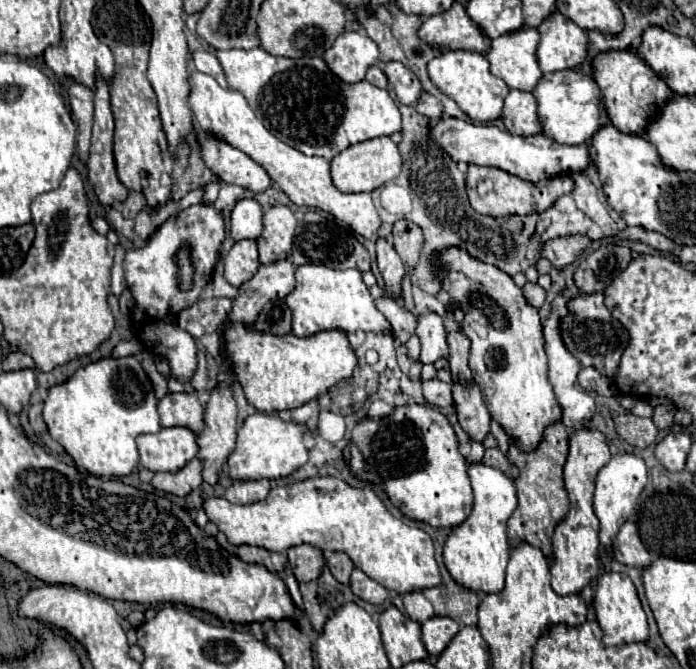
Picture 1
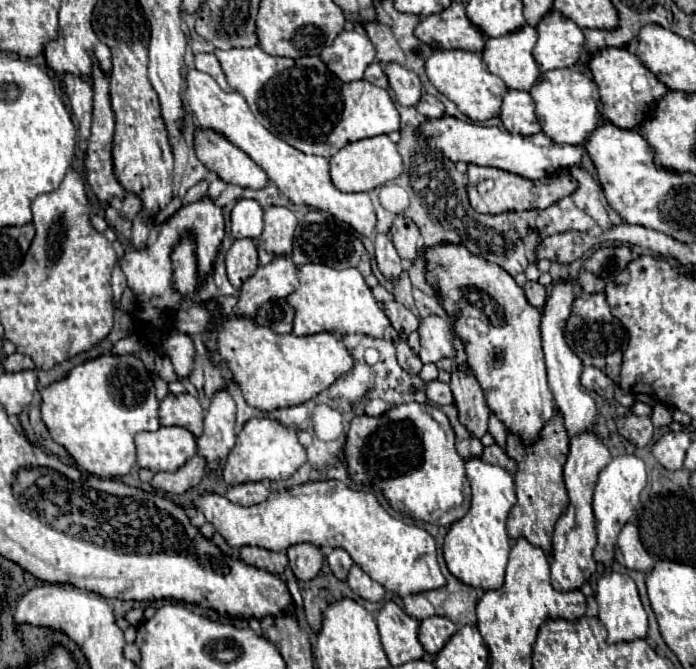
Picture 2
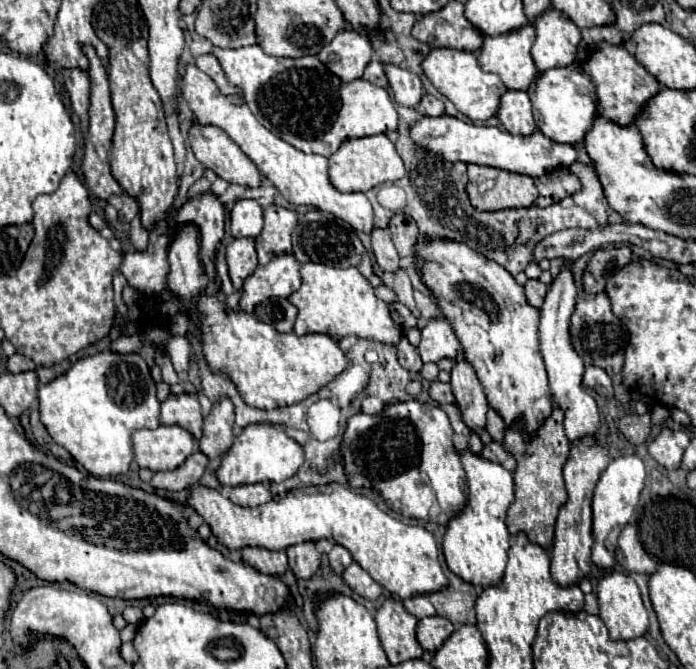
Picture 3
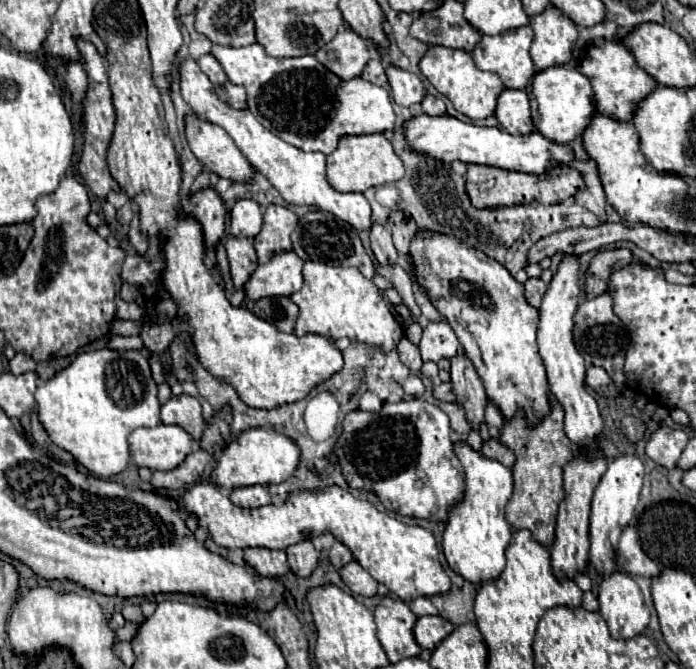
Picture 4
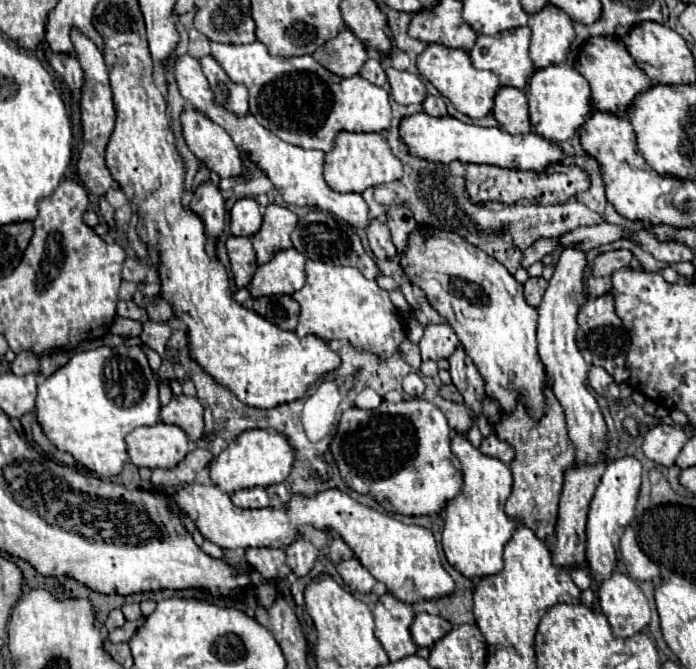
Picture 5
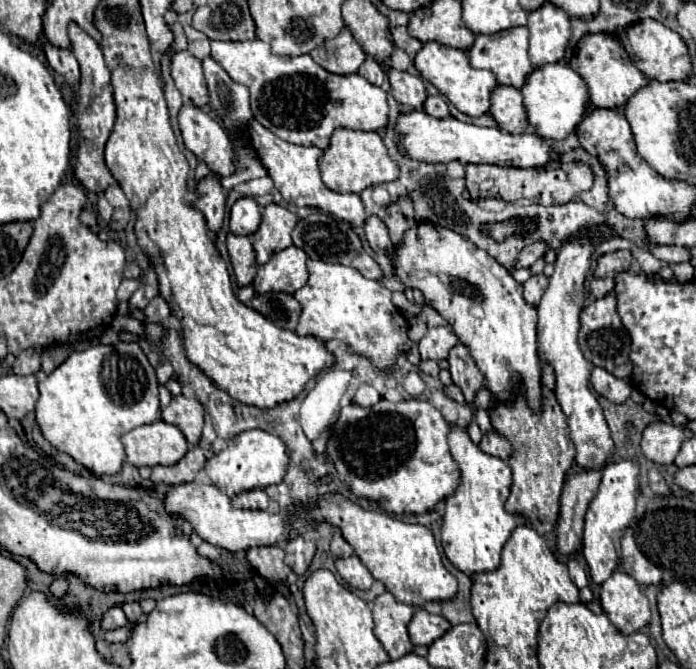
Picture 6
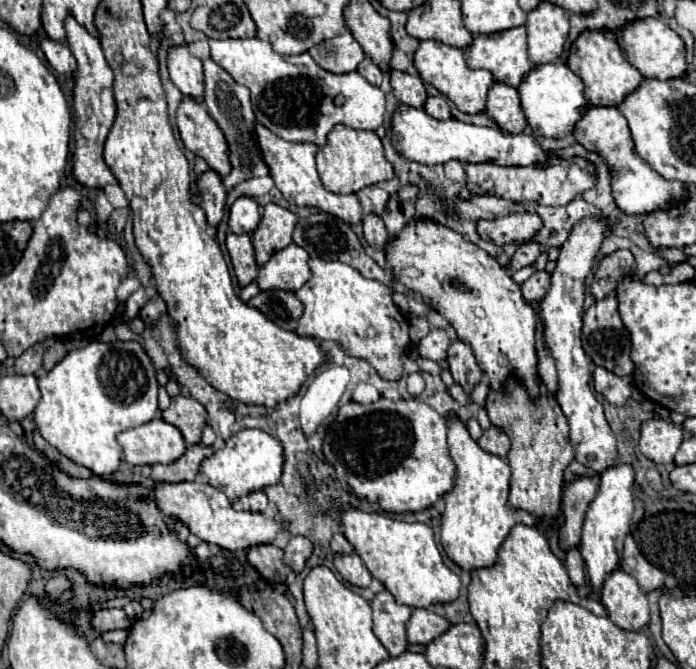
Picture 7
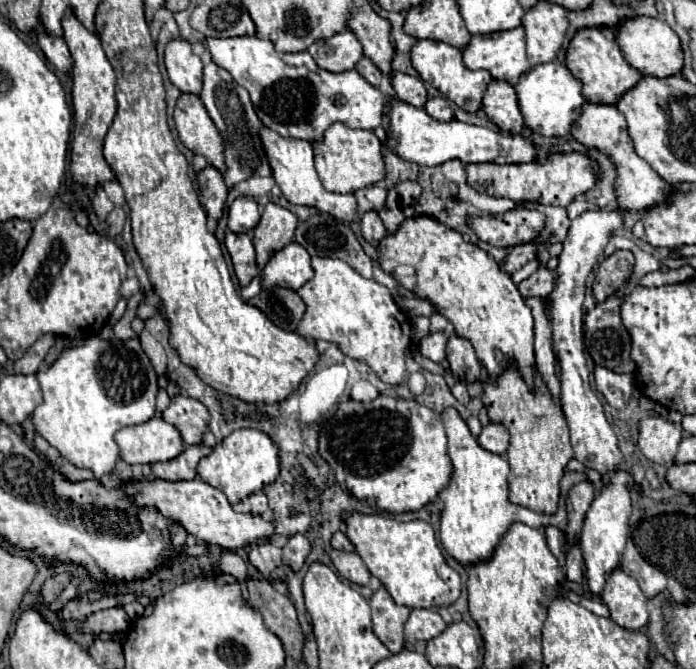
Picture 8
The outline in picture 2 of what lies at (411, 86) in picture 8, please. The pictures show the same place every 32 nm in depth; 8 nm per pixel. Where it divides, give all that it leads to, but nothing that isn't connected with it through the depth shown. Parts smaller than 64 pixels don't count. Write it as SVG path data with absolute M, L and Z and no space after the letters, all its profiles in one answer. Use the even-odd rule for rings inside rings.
M386 64L384 72L388 76L390 88L394 90L396 102L402 106L416 106L422 96L420 78L412 70L408 70L400 64Z

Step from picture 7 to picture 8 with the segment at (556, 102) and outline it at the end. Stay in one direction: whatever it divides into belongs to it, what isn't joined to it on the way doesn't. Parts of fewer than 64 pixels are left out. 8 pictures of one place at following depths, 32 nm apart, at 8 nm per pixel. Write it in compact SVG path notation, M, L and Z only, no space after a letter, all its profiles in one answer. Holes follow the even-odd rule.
M554 60L546 64L532 66L518 84L514 86L518 94L518 108L522 110L524 126L536 134L548 136L548 138L562 138L570 132L572 122L580 116L584 96L582 96L582 84L572 76L572 72L566 68L566 64Z

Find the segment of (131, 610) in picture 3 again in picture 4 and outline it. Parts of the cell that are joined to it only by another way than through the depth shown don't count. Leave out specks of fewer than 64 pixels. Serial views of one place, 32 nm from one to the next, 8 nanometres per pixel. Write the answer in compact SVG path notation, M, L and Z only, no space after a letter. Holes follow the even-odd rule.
M125 605L122 610L122 615L126 621L137 622L140 624L145 619L140 606L138 605Z

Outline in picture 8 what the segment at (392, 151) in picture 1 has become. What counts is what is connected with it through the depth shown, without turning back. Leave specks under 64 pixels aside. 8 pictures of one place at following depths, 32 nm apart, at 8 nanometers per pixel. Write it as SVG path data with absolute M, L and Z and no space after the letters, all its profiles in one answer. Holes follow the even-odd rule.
M334 122L334 126L326 130L322 142L312 142L312 146L314 146L316 172L320 174L324 188L330 192L340 192L340 194L356 192L386 176L384 158L380 154L382 144L372 130L354 130L342 122Z

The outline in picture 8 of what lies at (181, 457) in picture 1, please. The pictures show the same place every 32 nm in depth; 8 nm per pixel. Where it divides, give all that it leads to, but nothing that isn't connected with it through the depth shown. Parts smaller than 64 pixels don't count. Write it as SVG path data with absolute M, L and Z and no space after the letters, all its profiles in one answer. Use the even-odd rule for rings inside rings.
M160 416L138 426L124 426L114 434L120 458L128 464L154 464L176 458L184 450L184 442L174 426Z

